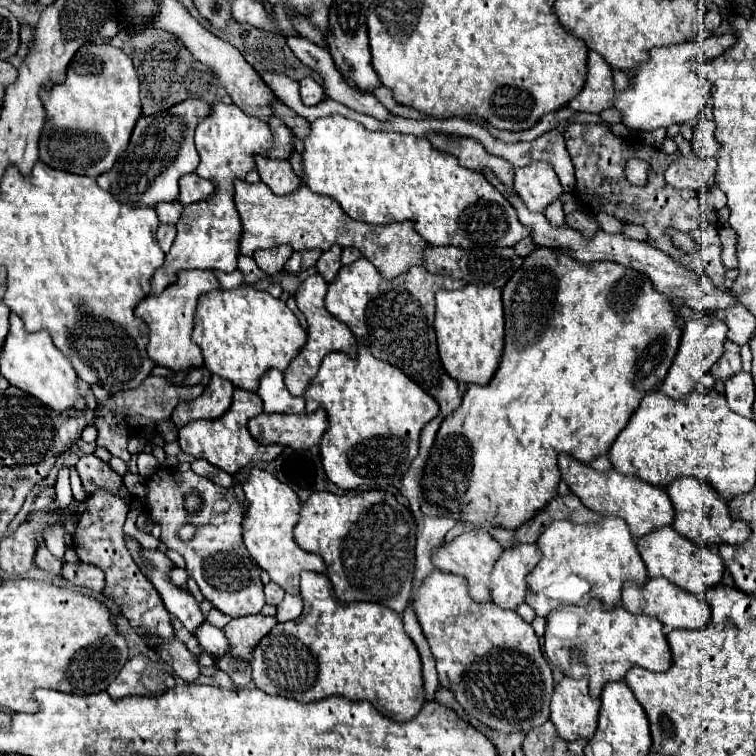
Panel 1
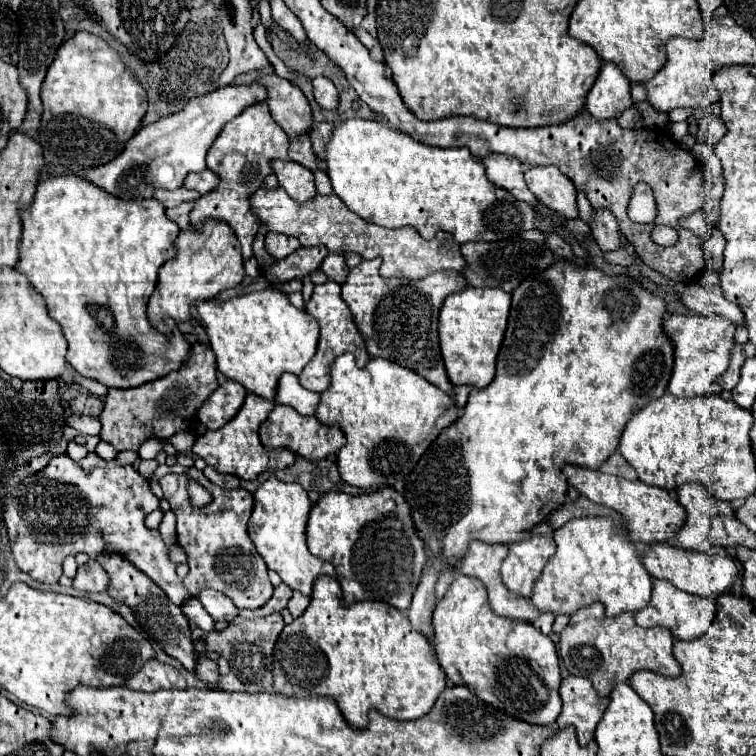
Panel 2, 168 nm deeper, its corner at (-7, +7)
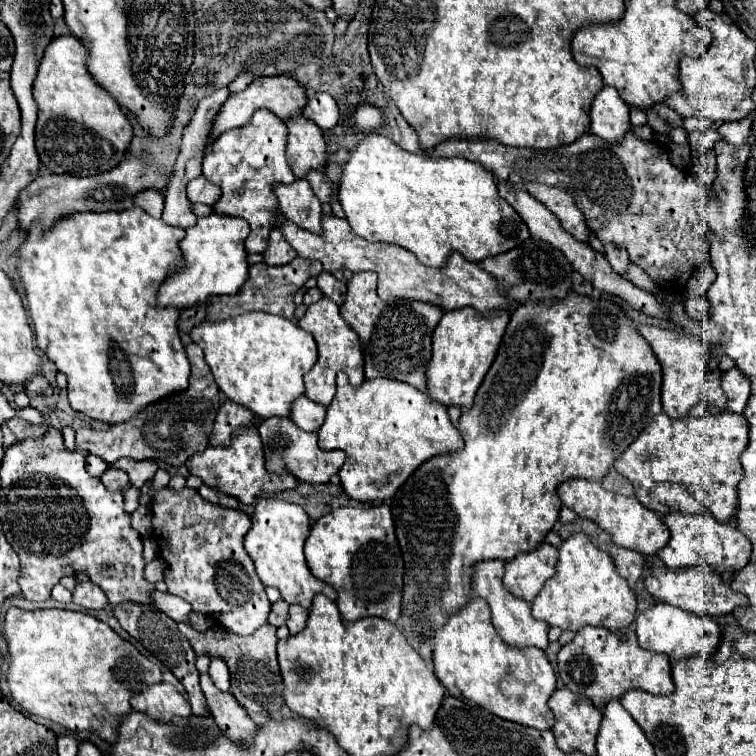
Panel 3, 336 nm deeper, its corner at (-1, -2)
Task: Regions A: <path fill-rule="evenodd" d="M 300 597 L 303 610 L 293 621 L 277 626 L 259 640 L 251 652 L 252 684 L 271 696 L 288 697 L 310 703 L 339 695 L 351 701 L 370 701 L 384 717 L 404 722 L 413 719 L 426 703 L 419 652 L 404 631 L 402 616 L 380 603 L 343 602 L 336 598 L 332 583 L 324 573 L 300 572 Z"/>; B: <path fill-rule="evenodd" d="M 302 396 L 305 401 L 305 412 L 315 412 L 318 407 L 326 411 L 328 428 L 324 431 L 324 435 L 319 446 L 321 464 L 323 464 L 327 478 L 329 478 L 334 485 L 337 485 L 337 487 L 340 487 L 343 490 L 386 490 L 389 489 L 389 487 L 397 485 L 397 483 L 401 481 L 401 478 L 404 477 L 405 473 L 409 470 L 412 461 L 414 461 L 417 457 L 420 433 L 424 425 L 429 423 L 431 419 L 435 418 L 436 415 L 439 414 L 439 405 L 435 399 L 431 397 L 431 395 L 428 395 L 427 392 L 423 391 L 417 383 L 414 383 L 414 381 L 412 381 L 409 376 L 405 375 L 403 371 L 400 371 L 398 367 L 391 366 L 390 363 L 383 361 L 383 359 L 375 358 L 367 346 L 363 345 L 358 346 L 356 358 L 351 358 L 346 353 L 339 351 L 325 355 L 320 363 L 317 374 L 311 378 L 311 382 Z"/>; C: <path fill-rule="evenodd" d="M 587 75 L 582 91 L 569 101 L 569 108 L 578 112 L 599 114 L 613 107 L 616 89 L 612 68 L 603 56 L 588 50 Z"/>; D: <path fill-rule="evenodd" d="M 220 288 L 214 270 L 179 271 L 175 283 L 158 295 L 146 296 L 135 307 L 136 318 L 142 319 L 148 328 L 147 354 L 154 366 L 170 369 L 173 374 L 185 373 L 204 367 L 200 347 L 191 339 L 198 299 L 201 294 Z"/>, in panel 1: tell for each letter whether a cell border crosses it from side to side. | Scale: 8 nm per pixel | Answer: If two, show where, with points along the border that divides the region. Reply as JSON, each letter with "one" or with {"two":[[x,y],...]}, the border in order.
{"A":"one","B":"one","C":"one","D":"one"}

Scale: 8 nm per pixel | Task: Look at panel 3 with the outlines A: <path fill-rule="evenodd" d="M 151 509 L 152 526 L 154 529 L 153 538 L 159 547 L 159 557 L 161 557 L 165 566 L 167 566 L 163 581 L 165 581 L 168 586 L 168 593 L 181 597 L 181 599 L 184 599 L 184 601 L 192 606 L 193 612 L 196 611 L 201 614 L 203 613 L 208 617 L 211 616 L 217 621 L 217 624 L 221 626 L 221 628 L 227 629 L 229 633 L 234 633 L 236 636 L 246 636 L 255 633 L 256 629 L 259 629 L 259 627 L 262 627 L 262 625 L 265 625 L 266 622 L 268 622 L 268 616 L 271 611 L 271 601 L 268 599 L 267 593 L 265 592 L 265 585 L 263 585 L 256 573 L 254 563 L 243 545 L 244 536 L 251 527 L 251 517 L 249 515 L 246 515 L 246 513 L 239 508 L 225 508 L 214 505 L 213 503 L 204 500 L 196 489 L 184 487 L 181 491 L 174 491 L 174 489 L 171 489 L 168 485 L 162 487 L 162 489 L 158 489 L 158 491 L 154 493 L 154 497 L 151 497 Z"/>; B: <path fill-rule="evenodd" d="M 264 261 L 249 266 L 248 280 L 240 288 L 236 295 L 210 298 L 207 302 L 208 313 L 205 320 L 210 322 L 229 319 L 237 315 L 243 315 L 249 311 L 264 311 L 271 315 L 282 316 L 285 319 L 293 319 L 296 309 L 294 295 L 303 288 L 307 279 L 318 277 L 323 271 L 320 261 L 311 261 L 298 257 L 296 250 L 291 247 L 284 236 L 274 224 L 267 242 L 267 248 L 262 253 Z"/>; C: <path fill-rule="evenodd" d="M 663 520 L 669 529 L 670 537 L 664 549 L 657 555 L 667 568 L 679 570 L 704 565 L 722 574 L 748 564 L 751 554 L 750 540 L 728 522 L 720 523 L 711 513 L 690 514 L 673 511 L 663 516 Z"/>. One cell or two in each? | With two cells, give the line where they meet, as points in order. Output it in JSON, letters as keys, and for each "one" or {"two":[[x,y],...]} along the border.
{"A":"one","B":{"two":[[297,256],[287,263],[280,265],[271,265],[263,262]]},"C":"one"}

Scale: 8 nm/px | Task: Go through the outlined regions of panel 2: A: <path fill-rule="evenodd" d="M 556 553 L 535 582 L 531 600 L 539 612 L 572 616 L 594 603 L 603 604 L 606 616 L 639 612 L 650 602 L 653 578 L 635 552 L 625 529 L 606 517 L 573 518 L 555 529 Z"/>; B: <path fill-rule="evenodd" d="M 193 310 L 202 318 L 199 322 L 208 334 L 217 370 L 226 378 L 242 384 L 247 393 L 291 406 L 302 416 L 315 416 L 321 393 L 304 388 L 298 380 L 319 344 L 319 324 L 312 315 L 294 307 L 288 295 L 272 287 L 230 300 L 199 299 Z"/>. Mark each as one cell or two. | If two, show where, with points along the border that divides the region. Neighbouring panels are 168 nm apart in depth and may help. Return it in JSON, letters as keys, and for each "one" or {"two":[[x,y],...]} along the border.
{"A":"one","B":{"two":[[297,375],[286,372],[278,380],[274,396],[275,400]]}}

